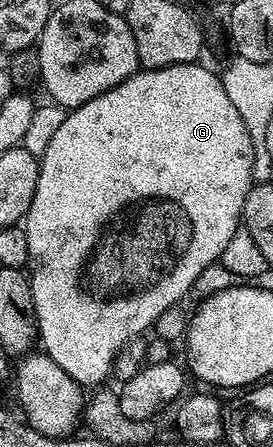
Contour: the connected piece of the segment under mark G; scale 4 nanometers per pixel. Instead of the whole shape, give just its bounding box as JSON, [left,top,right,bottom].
[23,62,255,388]

